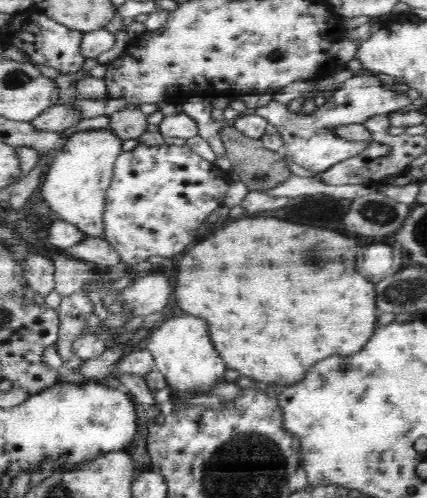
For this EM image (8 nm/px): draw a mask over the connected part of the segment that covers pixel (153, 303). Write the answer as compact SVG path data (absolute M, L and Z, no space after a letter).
M149 272L128 284L122 290L124 310L132 315L145 316L150 313L161 312L173 297L173 288L166 275Z

